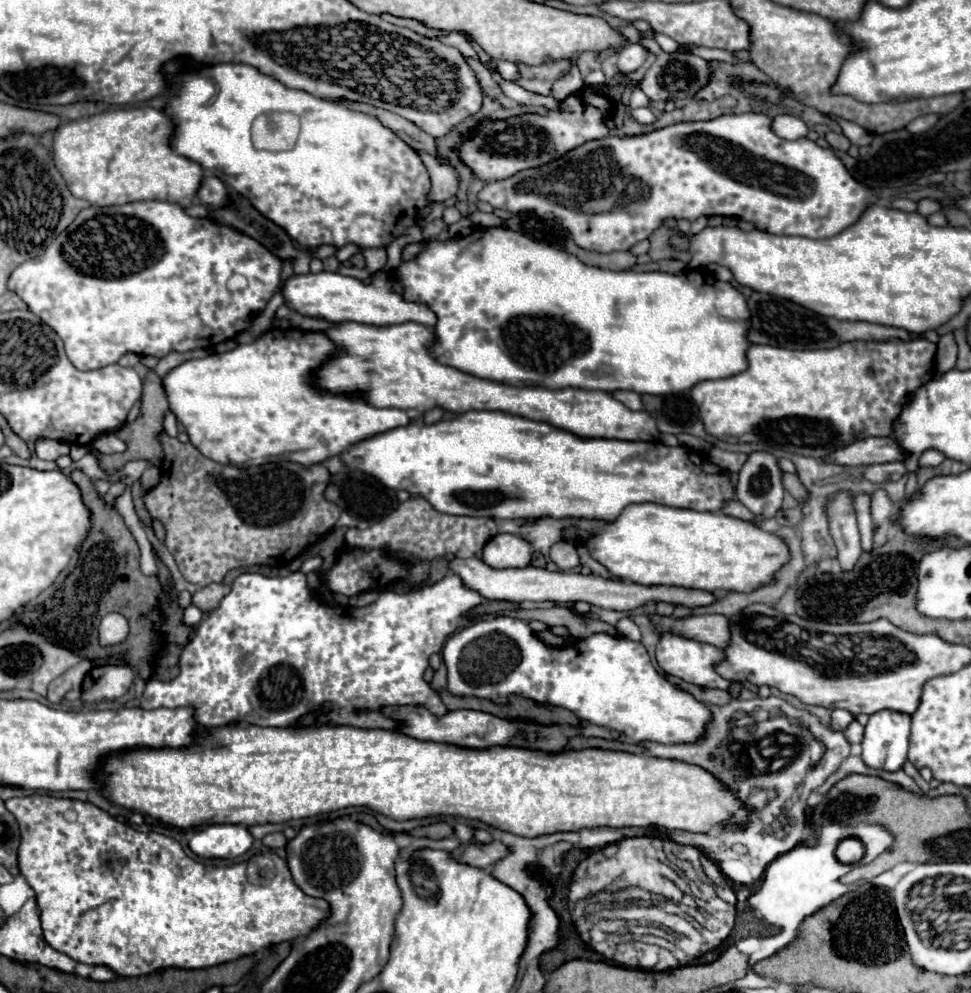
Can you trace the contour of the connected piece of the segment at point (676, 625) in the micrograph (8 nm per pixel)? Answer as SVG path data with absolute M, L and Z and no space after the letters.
M652 615L652 623L660 633L676 631L684 637L690 637L690 639L696 639L702 643L710 643L720 649L728 647L732 641L730 621L724 615L696 615L696 617L684 617L684 619Z

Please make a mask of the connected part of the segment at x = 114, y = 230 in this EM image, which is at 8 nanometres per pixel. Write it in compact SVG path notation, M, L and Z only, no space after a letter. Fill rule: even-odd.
M140 201L140 203L126 203L126 205L112 205L112 207L88 207L84 211L80 211L80 215L74 219L74 223L64 229L48 247L48 251L36 259L28 259L28 263L22 263L20 267L16 267L16 271L12 273L8 287L20 295L20 299L24 299L30 307L30 311L34 315L38 315L44 323L48 323L64 341L64 349L68 359L78 367L78 369L100 369L106 367L110 363L118 363L118 359L124 353L136 353L136 355L154 355L154 357L166 357L172 351L184 353L190 349L212 349L214 345L234 339L236 335L240 335L244 329L248 329L254 321L256 315L260 315L264 311L264 307L268 305L268 301L272 299L272 295L276 293L278 285L280 285L280 271L282 271L282 259L276 257L274 253L270 253L260 241L238 233L226 225L214 223L212 219L194 219L190 215L184 213L184 209L176 203L168 203L168 201ZM232 275L242 275L246 277L246 287L242 289L230 289L230 279Z

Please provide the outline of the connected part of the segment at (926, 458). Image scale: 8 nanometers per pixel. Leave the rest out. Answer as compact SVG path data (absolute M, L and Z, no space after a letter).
M926 449L922 455L920 455L920 465L930 465L930 467L936 467L944 461L944 455L936 449Z

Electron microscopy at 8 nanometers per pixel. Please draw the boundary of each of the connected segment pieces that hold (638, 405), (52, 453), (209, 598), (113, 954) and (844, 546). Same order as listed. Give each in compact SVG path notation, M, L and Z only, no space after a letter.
M614 391L612 393L612 397L614 399L618 399L620 403L624 403L626 407L630 407L630 409L642 409L642 401L640 401L640 395L638 393L634 393L634 391Z
M40 439L34 445L34 453L44 459L44 461L54 461L60 455L68 455L70 453L70 445L64 441L52 441L52 439Z
M212 583L208 587L202 587L192 595L192 603L202 611L202 613L212 613L220 601L228 595L230 587L224 583Z
M30 795L30 797L12 797L12 799L4 801L4 805L16 817L16 821L20 823L22 841L20 841L20 851L18 851L18 867L20 867L20 873L30 883L30 887L36 891L36 901L38 901L38 909L40 909L44 939L56 951L66 953L68 957L72 957L72 959L76 959L80 963L108 965L108 967L112 967L122 977L138 977L138 975L146 975L146 973L152 973L152 971L162 969L162 967L202 969L202 967L212 967L212 965L220 965L220 963L226 963L226 961L234 961L238 957L256 953L256 951L266 949L270 945L278 945L278 943L284 943L284 941L304 939L314 929L318 929L318 925L322 923L322 919L330 917L330 905L324 899L316 899L316 897L306 895L294 883L294 879L292 879L292 875L290 875L284 859L280 859L278 855L274 855L276 877L272 879L272 885L268 885L268 887L256 887L256 885L250 885L246 881L246 863L224 865L224 867L202 865L200 861L190 859L184 853L184 849L180 847L180 843L174 841L172 837L166 837L162 833L140 833L140 831L132 829L130 825L126 825L126 823L116 821L114 817L110 817L100 807L96 807L92 803L86 803L86 801L58 799L58 797L48 797L48 795Z
M846 493L836 495L828 503L828 515L830 515L830 535L834 537L838 549L838 563L842 571L852 571L862 555L852 499Z

